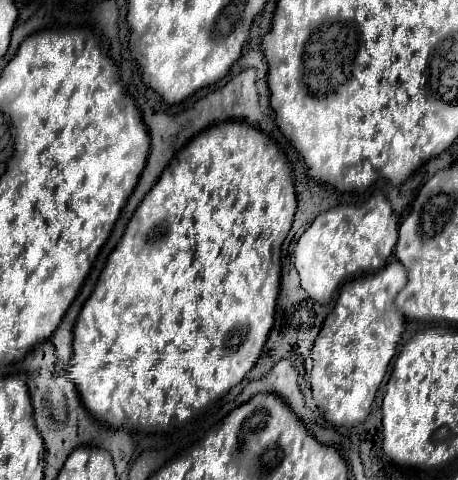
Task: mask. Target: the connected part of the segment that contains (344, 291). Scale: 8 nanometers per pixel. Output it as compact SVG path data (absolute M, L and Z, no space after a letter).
M399 261L387 263L381 271L353 279L341 287L339 299L335 303L335 309L327 315L319 337L315 339L315 345L311 349L313 357L313 371L311 371L311 389L313 389L313 401L323 411L325 419L333 425L345 425L353 427L367 419L371 413L371 405L377 397L377 391L381 387L381 381L387 373L387 367L397 353L397 343L401 341L403 333L403 315L395 311L395 295L403 289L403 283L407 281L407 271L403 271L403 265Z

